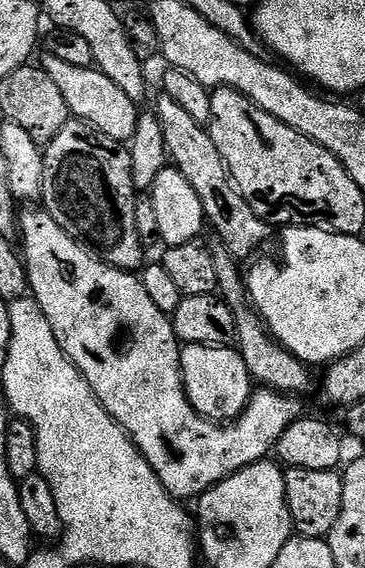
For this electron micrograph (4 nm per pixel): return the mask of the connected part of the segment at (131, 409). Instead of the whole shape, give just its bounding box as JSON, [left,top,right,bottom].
[17,210,300,502]

